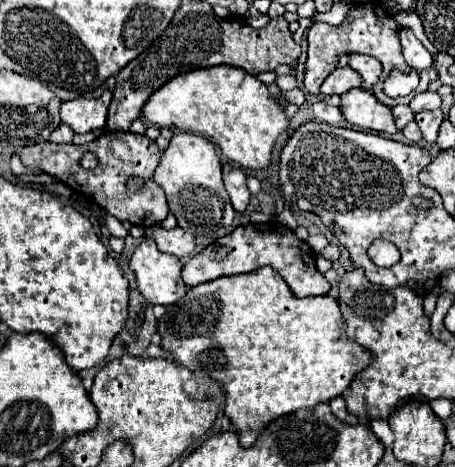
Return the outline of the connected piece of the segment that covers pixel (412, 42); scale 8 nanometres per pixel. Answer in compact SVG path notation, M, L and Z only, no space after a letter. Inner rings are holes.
M402 29L400 31L400 41L402 41L402 49L404 49L404 59L410 65L410 69L414 71L424 71L424 69L432 69L434 67L434 57L424 49L424 45L414 37L412 29Z

